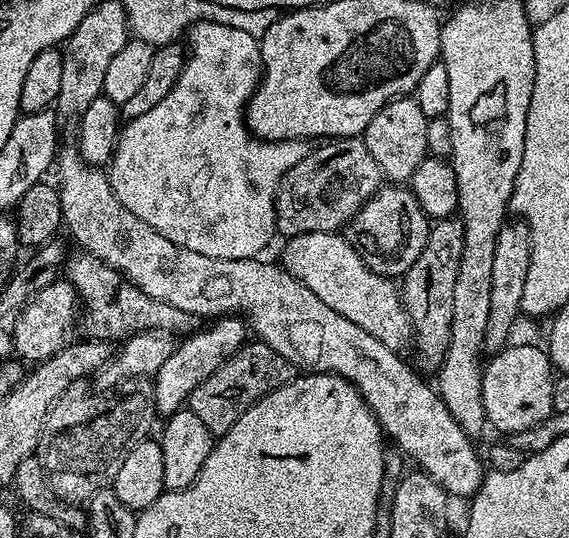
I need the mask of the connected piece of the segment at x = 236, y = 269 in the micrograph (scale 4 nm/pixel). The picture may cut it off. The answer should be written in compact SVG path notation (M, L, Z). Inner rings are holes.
M61 147L54 165L54 176L58 181L60 190L60 205L64 215L62 224L68 232L77 240L79 247L91 256L97 256L102 262L106 262L114 270L118 270L125 280L138 286L142 294L154 298L158 302L166 302L178 310L197 318L219 318L239 314L246 321L247 327L256 331L255 335L263 340L270 350L278 350L286 362L290 362L305 373L330 372L334 376L340 376L352 383L360 396L366 402L366 406L376 415L376 421L387 439L392 440L397 449L405 457L412 456L413 465L418 466L419 471L426 473L434 482L438 482L448 493L449 497L464 496L470 498L478 489L486 475L486 464L476 453L472 445L469 433L454 419L450 410L446 410L444 399L439 391L432 388L416 376L408 366L401 353L390 350L374 338L374 334L366 334L362 326L350 322L350 318L342 318L338 310L330 310L314 290L302 286L289 272L284 271L279 263L263 264L263 259L255 260L231 260L230 258L206 258L206 254L197 254L194 250L186 250L170 238L162 238L154 226L146 226L142 218L130 214L122 202L114 194L107 175L99 167L87 164L80 157L75 147Z

